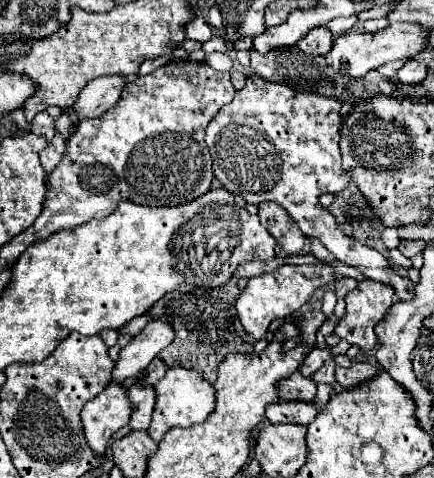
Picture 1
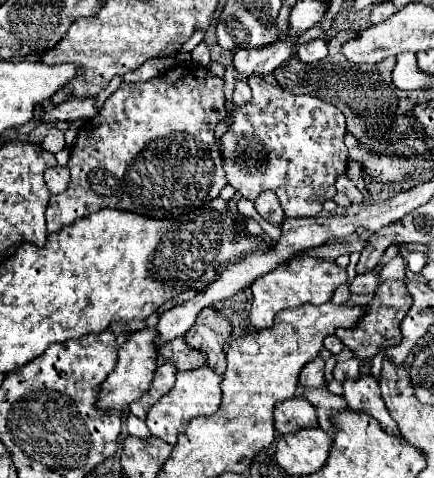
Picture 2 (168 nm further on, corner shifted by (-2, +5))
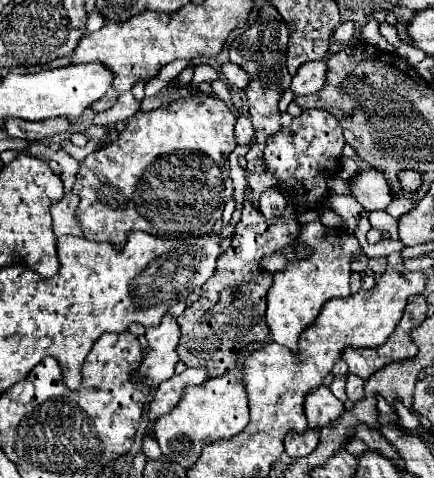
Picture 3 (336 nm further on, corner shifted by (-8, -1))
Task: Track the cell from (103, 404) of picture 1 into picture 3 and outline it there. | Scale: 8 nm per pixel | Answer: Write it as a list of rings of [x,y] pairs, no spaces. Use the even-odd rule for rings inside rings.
[[[166,312],[158,326],[146,328],[146,340],[148,350],[140,364],[138,376],[146,376],[150,386],[158,386],[174,376],[174,366],[178,364],[176,346],[180,342],[180,326],[176,318]]]

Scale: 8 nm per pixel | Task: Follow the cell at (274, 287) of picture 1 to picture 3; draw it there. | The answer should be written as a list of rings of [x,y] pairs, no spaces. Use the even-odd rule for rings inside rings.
[[[320,220],[304,224],[296,241],[300,246],[306,246],[310,254],[306,258],[298,258],[293,246],[288,245],[288,266],[274,274],[274,284],[266,296],[268,298],[266,322],[272,340],[290,350],[296,350],[302,330],[312,326],[324,302],[336,296],[350,294],[350,274],[352,274],[350,262],[354,256],[362,254],[362,248],[354,234],[346,230],[326,228],[322,226]]]

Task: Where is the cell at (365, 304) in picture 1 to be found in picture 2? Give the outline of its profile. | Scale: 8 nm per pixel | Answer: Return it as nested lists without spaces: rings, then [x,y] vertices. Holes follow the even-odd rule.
[[[394,280],[394,290],[388,290],[388,294],[376,290],[374,298],[368,304],[362,306],[364,314],[362,314],[362,318],[358,320],[358,324],[354,328],[342,328],[342,330],[338,330],[334,334],[344,342],[344,346],[348,346],[354,352],[356,358],[360,358],[360,360],[372,358],[380,348],[394,346],[394,344],[398,344],[402,340],[400,322],[406,316],[410,306],[412,306],[412,296],[404,288],[404,282]]]

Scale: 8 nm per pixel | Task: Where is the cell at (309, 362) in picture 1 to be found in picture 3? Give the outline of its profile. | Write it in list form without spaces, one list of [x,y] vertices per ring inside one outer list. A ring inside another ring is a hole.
[[[320,386],[314,394],[308,394],[304,406],[310,428],[330,426],[344,414],[344,404],[326,386]]]

